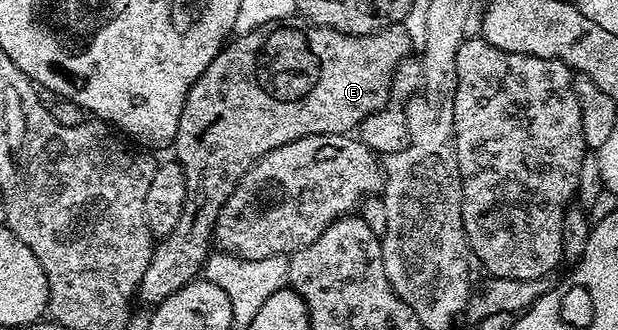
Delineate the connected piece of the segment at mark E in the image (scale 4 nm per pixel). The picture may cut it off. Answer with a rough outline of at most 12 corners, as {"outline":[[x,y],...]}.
{"outline":[[403,22],[231,38],[172,144],[184,213],[137,298],[199,278],[260,157],[345,135],[392,99]]}

